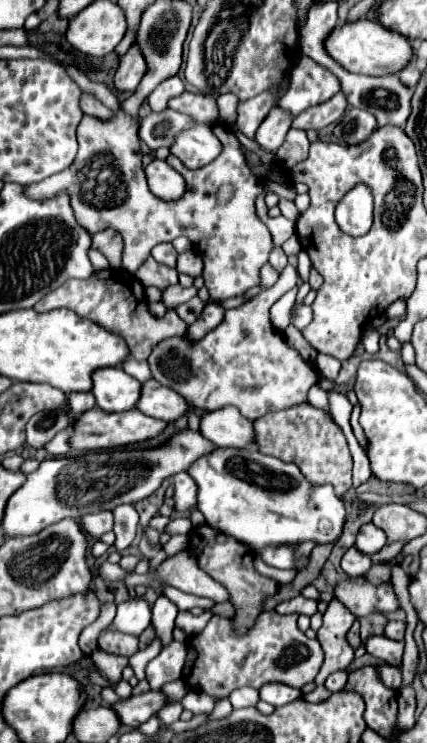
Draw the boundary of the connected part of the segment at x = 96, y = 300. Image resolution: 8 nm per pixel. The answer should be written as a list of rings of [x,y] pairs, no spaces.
[[[113,268],[95,272],[87,280],[67,280],[57,290],[45,294],[33,308],[37,312],[49,312],[55,308],[73,310],[77,316],[87,318],[103,326],[105,330],[121,336],[129,348],[131,358],[135,360],[147,360],[155,344],[171,336],[183,336],[187,332],[187,324],[179,318],[175,310],[169,310],[163,318],[155,318],[149,312],[148,300],[145,300],[145,292],[139,280],[129,272]]]

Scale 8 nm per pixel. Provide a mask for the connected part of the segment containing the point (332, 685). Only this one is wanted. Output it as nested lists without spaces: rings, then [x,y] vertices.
[[[345,670],[333,672],[333,674],[325,680],[325,688],[331,690],[331,692],[339,692],[339,690],[343,690],[345,684],[347,684],[347,672],[345,672]]]

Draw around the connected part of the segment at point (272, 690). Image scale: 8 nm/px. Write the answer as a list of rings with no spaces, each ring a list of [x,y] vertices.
[[[275,682],[275,684],[265,684],[261,690],[261,700],[273,704],[273,706],[283,706],[283,704],[289,704],[293,700],[297,700],[301,696],[301,692],[297,688],[291,688],[287,684],[281,684],[281,682]]]

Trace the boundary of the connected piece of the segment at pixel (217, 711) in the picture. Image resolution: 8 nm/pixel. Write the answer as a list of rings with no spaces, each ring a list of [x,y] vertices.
[[[219,698],[215,702],[215,708],[213,708],[213,714],[211,714],[211,720],[219,720],[219,718],[225,718],[227,714],[231,714],[231,702],[229,698]]]

